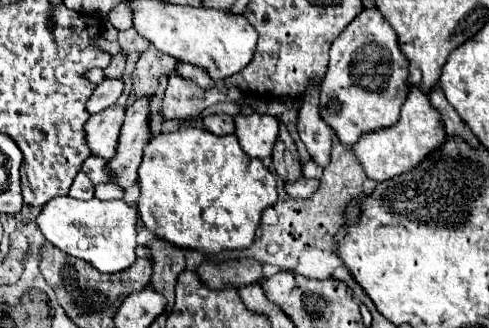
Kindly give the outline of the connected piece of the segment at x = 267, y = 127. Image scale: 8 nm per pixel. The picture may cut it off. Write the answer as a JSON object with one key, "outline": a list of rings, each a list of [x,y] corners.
{"outline":[[[236,114],[234,124],[234,134],[248,156],[264,160],[272,154],[274,140],[278,138],[278,118],[266,114]]]}

